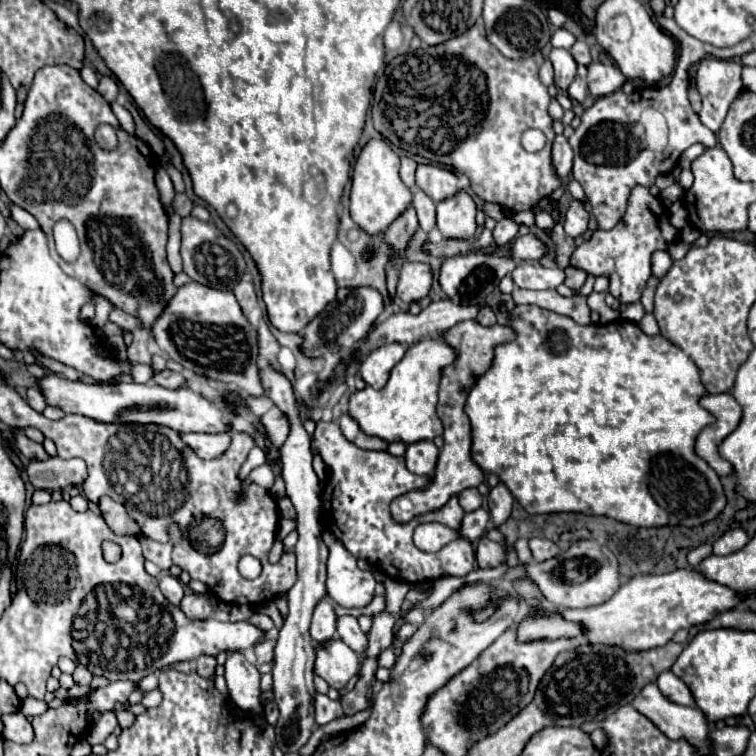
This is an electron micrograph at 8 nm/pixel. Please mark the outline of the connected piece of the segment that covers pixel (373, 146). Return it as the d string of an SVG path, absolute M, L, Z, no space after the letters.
M370 139L362 147L354 163L352 189L350 189L350 215L370 235L384 233L386 227L392 223L392 219L396 219L412 203L412 193L402 183L398 169L400 169L400 157L382 139Z

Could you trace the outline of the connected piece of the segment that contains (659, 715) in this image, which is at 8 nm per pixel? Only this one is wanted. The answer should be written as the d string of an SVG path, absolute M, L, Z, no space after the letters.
M648 683L632 701L636 711L648 717L670 739L692 739L700 751L708 751L708 723L698 707L682 707L668 701L656 683Z

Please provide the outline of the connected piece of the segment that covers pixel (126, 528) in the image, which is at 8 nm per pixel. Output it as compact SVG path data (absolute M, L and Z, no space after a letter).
M104 497L104 499L100 499L98 507L102 511L102 517L106 517L108 527L116 535L138 535L140 533L138 523L130 517L130 513L126 511L126 507L122 503L116 503L114 499Z

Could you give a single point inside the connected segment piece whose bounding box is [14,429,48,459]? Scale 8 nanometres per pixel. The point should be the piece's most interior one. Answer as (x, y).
(30, 450)

